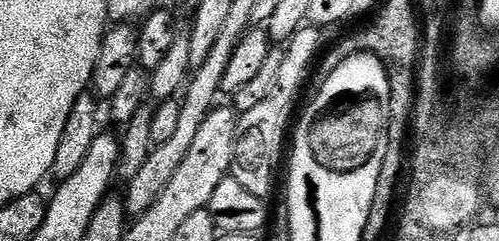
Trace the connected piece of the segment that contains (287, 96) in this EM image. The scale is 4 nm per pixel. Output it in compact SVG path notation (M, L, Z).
M308 24L302 26L299 32L295 32L295 36L284 47L283 65L279 68L279 76L275 76L271 92L267 92L267 96L263 96L263 100L259 100L255 108L244 111L238 117L231 177L239 180L239 184L243 184L243 188L247 188L247 192L252 192L254 196L268 199L273 190L273 177L277 174L277 165L280 164L281 157L282 162L286 157L287 139L299 110L297 101L301 98L301 85L304 84L305 77L309 74L309 65L321 46L321 34L322 31L318 27Z

